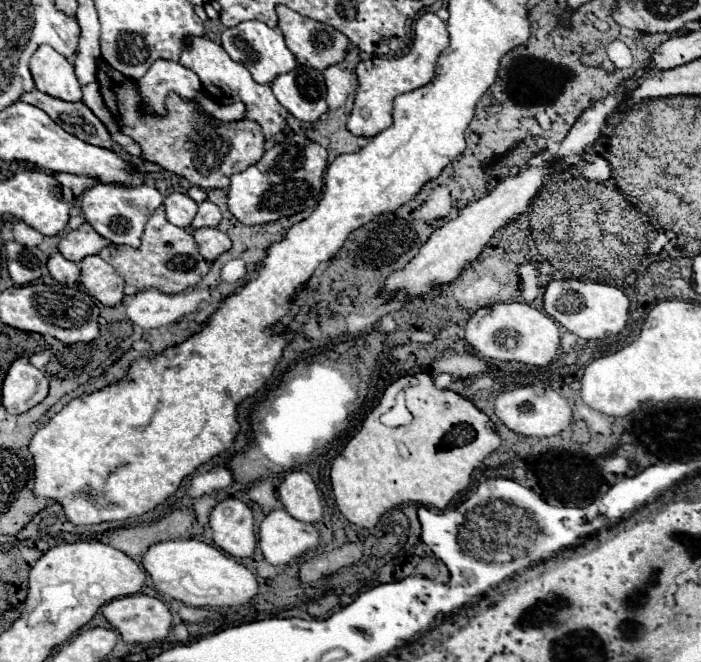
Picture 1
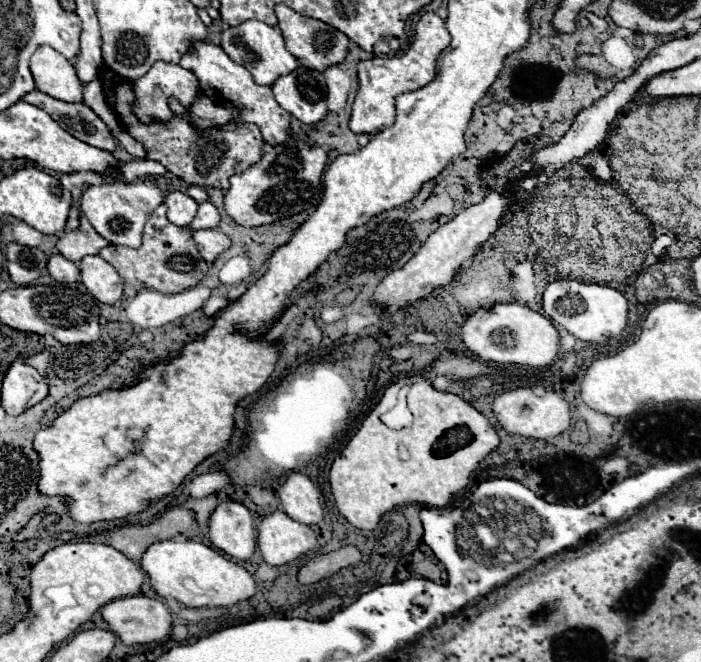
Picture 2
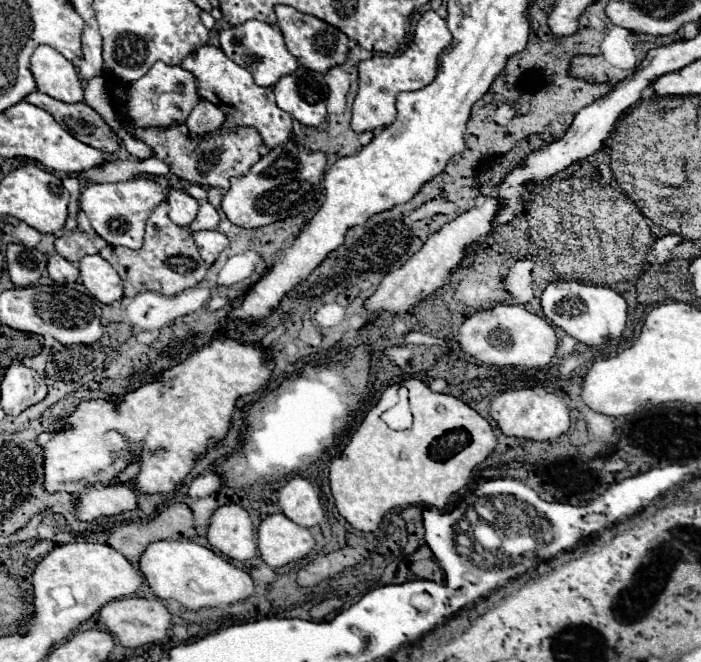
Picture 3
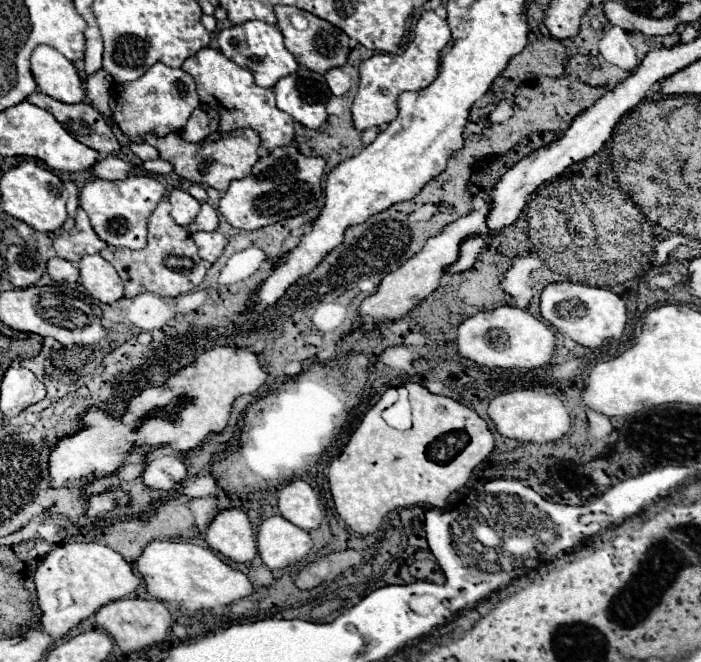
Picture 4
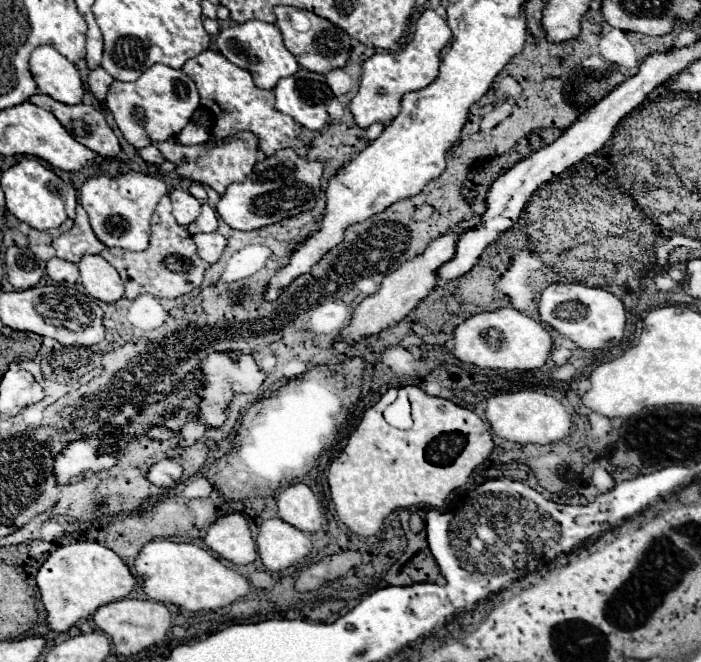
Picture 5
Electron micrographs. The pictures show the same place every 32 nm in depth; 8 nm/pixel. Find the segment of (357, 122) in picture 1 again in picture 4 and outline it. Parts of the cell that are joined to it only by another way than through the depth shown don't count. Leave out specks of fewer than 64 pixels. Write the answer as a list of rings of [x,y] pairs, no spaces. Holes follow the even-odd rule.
[[[428,10],[420,16],[416,24],[414,40],[409,43],[404,54],[388,56],[374,54],[360,64],[360,88],[352,104],[352,122],[356,130],[366,130],[372,126],[390,124],[396,114],[396,98],[404,90],[422,90],[438,76],[438,60],[442,48],[450,42],[450,28],[436,12]]]

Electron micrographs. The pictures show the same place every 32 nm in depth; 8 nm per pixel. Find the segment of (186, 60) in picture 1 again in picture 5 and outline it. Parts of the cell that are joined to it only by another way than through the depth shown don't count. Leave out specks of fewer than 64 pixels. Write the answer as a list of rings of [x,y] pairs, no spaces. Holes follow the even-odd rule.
[[[204,50],[198,56],[190,58],[182,70],[192,76],[196,82],[198,94],[200,94],[200,104],[208,110],[218,112],[218,108],[226,114],[214,114],[216,124],[212,128],[212,134],[216,138],[226,138],[236,134],[238,130],[252,130],[260,138],[260,150],[264,150],[266,156],[272,156],[280,148],[294,148],[300,156],[306,156],[304,144],[298,140],[296,132],[296,122],[292,116],[282,114],[274,106],[274,92],[272,90],[262,90],[252,82],[252,74],[248,70],[238,68],[230,60],[226,60],[220,52],[214,50]]]

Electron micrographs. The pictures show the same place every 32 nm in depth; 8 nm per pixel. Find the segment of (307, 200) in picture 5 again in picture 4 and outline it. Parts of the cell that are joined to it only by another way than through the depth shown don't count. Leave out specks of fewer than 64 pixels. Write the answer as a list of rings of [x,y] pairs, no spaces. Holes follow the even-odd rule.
[[[282,146],[252,166],[252,172],[242,180],[232,180],[228,192],[220,200],[224,218],[242,230],[258,230],[278,220],[298,216],[316,206],[322,196],[322,174],[326,160],[322,156],[306,156],[296,146]]]

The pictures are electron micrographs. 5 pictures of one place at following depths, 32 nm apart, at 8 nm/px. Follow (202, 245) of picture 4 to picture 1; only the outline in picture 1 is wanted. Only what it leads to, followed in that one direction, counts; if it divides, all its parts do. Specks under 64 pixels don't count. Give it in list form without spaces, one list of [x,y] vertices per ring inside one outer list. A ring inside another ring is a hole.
[[[198,228],[194,232],[194,238],[196,238],[196,244],[198,244],[198,252],[208,262],[214,262],[220,254],[224,254],[232,248],[230,238],[224,232],[220,232],[218,228]]]

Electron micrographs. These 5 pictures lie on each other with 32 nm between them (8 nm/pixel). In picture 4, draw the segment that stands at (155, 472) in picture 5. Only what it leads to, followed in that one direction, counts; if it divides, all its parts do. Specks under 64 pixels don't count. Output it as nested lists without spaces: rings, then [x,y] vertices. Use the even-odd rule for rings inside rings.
[[[226,344],[226,346],[214,346],[210,350],[204,350],[188,366],[184,366],[184,368],[176,370],[172,376],[168,376],[164,386],[150,386],[150,388],[140,390],[136,396],[132,396],[128,400],[128,416],[124,416],[124,424],[128,424],[128,420],[132,420],[132,424],[128,424],[128,432],[132,432],[132,448],[142,448],[142,446],[168,446],[170,448],[170,454],[150,460],[146,464],[144,472],[142,472],[144,486],[152,488],[152,490],[172,490],[174,484],[182,482],[188,472],[186,456],[192,450],[202,448],[210,434],[224,432],[224,428],[228,426],[228,418],[230,418],[234,400],[242,394],[256,392],[266,382],[266,378],[268,378],[268,372],[258,362],[256,352],[252,352],[248,348],[238,348],[238,346]]]

